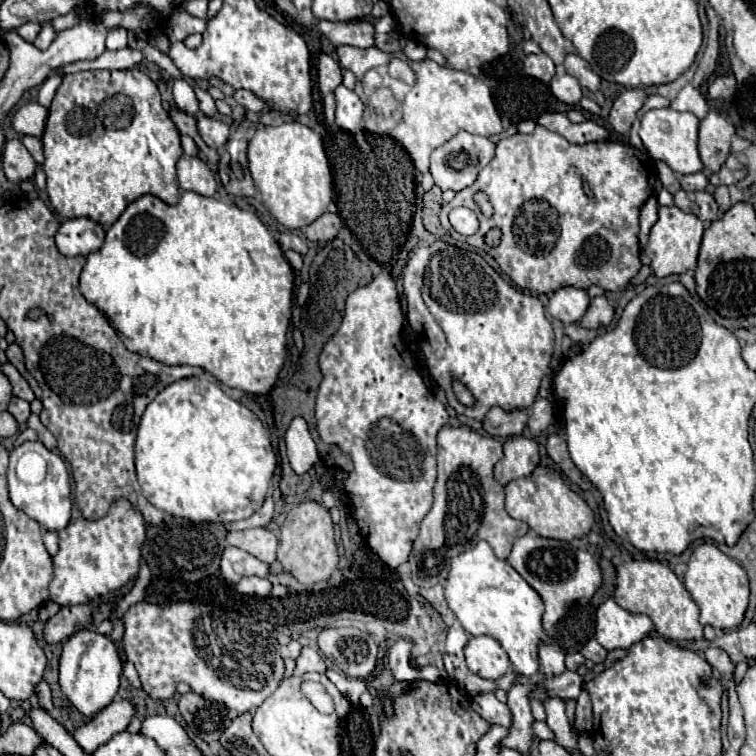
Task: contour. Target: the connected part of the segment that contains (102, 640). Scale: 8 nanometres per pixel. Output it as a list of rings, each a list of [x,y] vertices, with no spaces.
[[[81,629],[63,643],[63,653],[59,661],[59,685],[73,707],[87,719],[95,717],[103,707],[107,707],[119,689],[121,657],[113,641],[95,631]]]

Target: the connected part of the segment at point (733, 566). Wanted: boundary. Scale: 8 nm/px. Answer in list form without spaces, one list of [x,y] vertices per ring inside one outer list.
[[[701,543],[693,551],[687,563],[685,587],[691,593],[693,601],[699,605],[701,625],[711,625],[721,631],[735,629],[741,625],[747,611],[747,603],[749,603],[749,579],[747,579],[745,569],[737,561],[721,553],[715,545]]]

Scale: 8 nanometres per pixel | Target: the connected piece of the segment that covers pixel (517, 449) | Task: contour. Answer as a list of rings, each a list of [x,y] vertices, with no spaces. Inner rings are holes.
[[[511,437],[503,445],[503,459],[495,463],[493,477],[499,485],[507,485],[513,479],[529,475],[539,465],[539,445],[527,437]]]

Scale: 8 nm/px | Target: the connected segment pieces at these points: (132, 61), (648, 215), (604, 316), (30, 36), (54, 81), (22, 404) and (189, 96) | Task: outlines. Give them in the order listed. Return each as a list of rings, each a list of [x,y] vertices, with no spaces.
[[[126,47],[119,50],[105,51],[93,61],[75,61],[69,65],[63,65],[63,73],[77,73],[77,71],[87,71],[87,69],[108,69],[108,70],[125,70],[131,69],[138,65],[143,59],[141,51],[129,49]]]
[[[651,195],[651,197],[647,199],[647,203],[643,205],[643,209],[641,209],[641,233],[639,233],[639,243],[641,243],[641,245],[647,243],[649,231],[651,231],[651,227],[653,227],[655,221],[657,221],[657,207],[659,207],[657,197]]]
[[[595,297],[591,301],[591,307],[587,309],[587,313],[583,315],[583,319],[579,321],[581,327],[587,329],[599,329],[599,327],[609,327],[613,323],[615,317],[615,309],[613,305],[607,301],[607,297]]]
[[[35,21],[23,23],[23,25],[17,29],[17,33],[19,33],[25,41],[29,41],[29,43],[33,43],[33,41],[35,41],[35,37],[39,35],[39,31],[41,31],[41,25],[39,25],[39,23],[35,23]]]
[[[49,75],[49,77],[43,81],[43,85],[41,85],[41,89],[39,89],[39,95],[37,95],[37,101],[39,101],[43,107],[49,107],[49,105],[51,105],[53,95],[55,95],[55,89],[59,87],[59,83],[61,83],[61,75]]]
[[[13,397],[13,399],[11,399],[11,403],[9,403],[9,413],[17,419],[17,423],[19,423],[21,427],[25,427],[27,417],[31,415],[31,411],[29,411],[29,403],[27,403],[27,401],[23,401],[23,399]]]
[[[175,79],[175,83],[173,83],[173,99],[175,99],[175,105],[181,111],[185,111],[187,115],[199,113],[199,99],[195,95],[193,85],[187,79]]]

